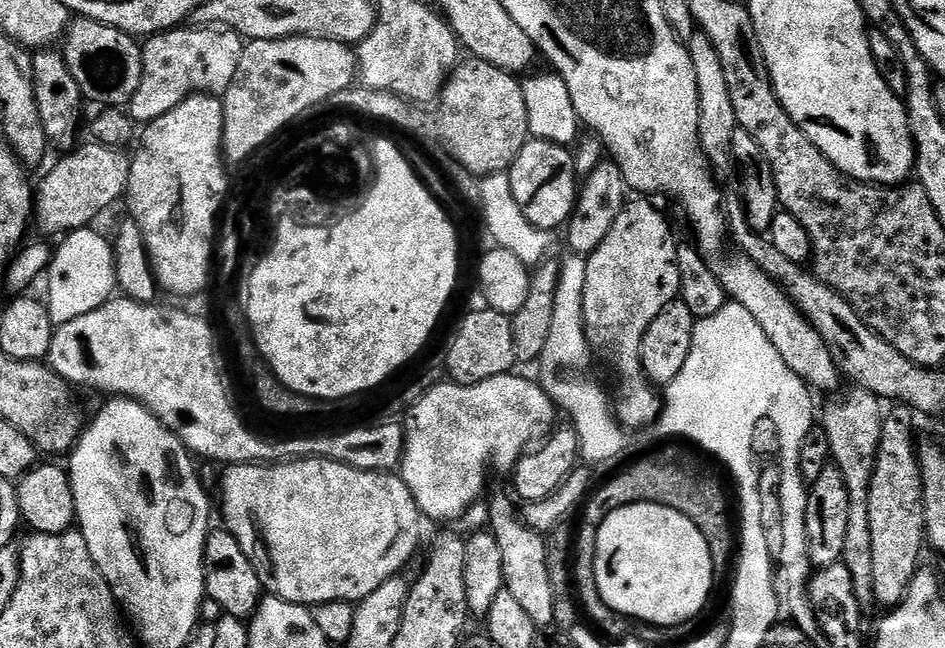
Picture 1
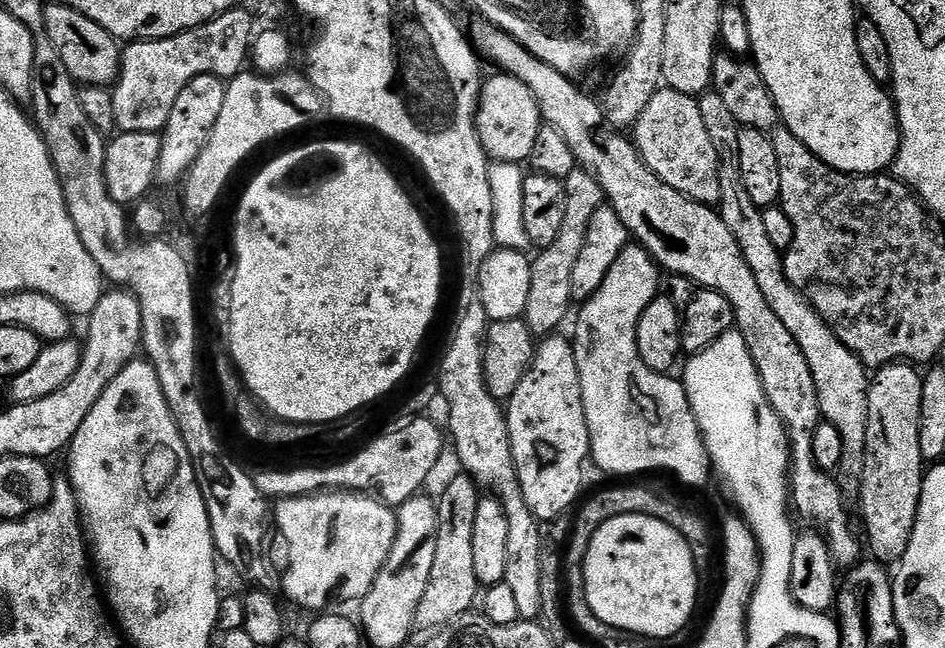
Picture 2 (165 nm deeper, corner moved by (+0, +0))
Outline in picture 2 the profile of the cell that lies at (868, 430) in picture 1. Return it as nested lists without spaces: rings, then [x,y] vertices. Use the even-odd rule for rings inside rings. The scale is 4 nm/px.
[[[715,90],[705,91],[699,97],[699,102],[702,122],[706,122],[706,130],[710,130],[712,145],[720,154],[718,211],[740,244],[754,278],[758,278],[758,286],[762,286],[762,294],[766,294],[766,302],[770,302],[774,314],[782,318],[782,322],[795,337],[802,352],[806,354],[806,360],[814,374],[823,419],[836,426],[838,434],[842,436],[842,458],[839,460],[839,467],[844,467],[853,478],[859,477],[864,470],[866,454],[869,369],[864,361],[855,352],[851,352],[840,341],[839,336],[828,327],[828,323],[820,317],[820,313],[808,303],[804,293],[799,292],[784,275],[781,249],[776,248],[774,242],[770,242],[770,234],[766,234],[764,225],[764,213],[756,207],[744,185],[740,156],[736,153],[741,125],[734,118],[734,114],[726,110],[726,102],[722,102],[720,93]]]

